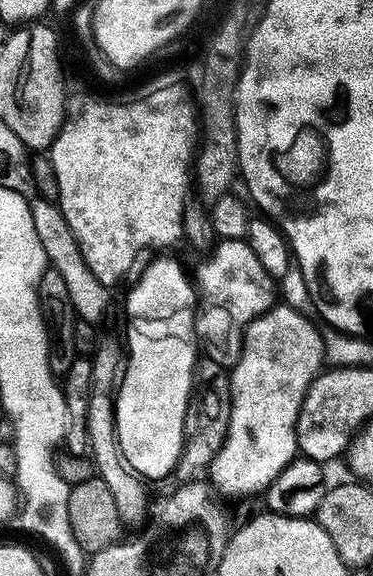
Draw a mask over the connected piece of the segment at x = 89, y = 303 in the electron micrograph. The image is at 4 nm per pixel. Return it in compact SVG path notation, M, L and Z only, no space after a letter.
M35 200L31 202L31 215L33 226L37 228L37 238L41 240L41 248L45 248L48 263L59 270L61 276L65 276L65 284L69 287L69 301L76 315L82 321L99 324L111 300L112 291L104 282L97 280L93 272L89 272L89 264L85 264L85 256L81 256L77 236L73 236L73 228L69 228L63 211L52 201Z

